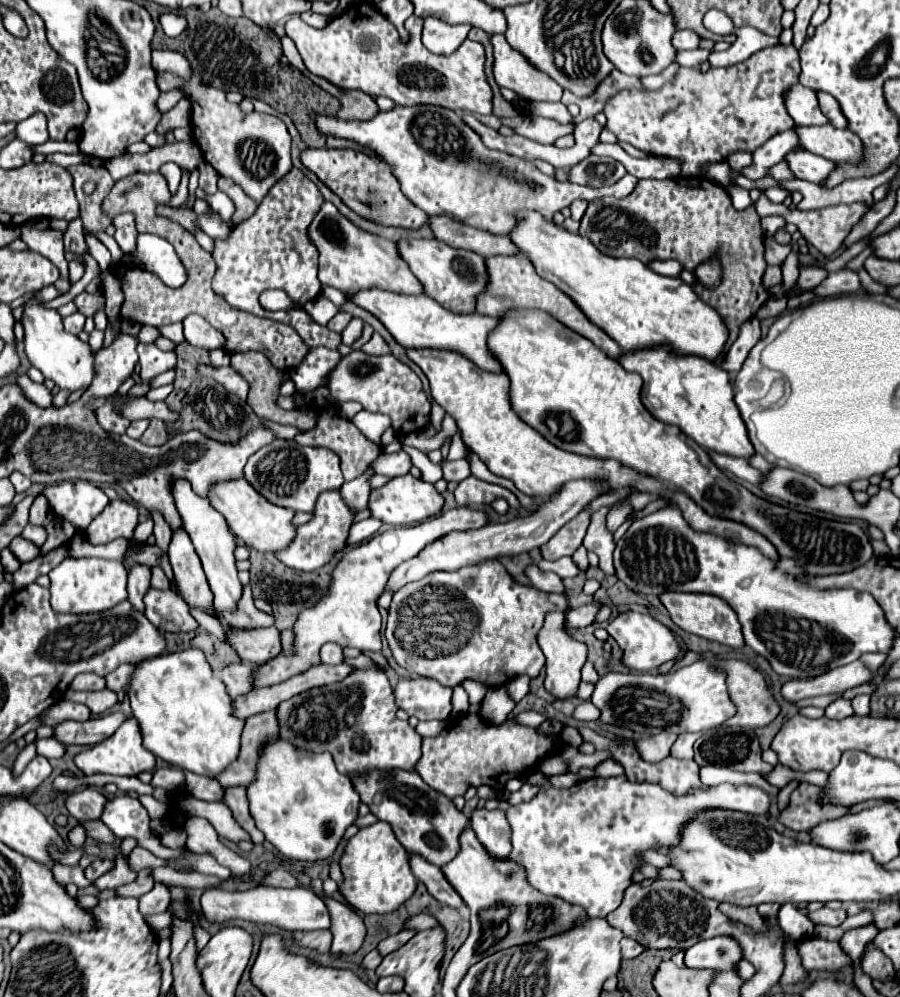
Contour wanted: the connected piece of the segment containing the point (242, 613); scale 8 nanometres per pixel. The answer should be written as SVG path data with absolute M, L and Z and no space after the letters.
M248 584L242 586L242 596L240 596L236 608L224 610L222 616L232 628L266 628L266 626L274 624L272 616L256 610Z

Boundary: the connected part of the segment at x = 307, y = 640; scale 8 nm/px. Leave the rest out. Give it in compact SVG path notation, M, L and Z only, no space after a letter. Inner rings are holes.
M454 508L446 510L430 520L418 522L416 526L400 526L386 530L382 534L376 534L374 538L350 548L344 552L336 568L332 570L332 580L328 586L328 592L310 608L302 610L298 620L294 622L294 654L278 654L276 658L268 660L266 664L260 664L254 668L252 684L254 688L264 688L278 684L282 680L288 680L294 674L302 674L308 668L320 664L318 652L324 642L338 642L342 647L352 647L361 650L380 652L380 612L378 612L378 596L382 594L382 588L386 586L386 580L390 578L390 572L402 564L404 560L410 560L418 556L420 550L424 550L428 544L440 540L442 536L454 532L454 530L476 530L488 524L488 516L482 510L474 508Z

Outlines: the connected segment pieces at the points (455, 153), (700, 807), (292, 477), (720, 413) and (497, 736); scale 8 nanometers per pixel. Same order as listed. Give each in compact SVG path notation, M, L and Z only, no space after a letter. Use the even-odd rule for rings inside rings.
M394 106L370 120L338 120L336 116L318 114L314 122L322 136L352 140L388 164L404 196L428 216L450 216L492 234L508 234L514 226L514 212L518 210L536 210L550 220L554 212L570 206L574 200L592 202L602 196L626 198L638 184L638 178L630 174L606 188L558 182L524 158L486 148L480 136L456 112L442 106Z
M608 776L608 778L590 778L590 780L580 780L578 784L570 786L570 788L546 788L546 790L540 790L530 802L524 802L524 804L518 804L518 806L510 806L506 810L506 820L510 824L510 842L512 842L512 850L508 854L510 860L514 860L518 866L522 866L526 870L526 882L536 888L538 892L546 894L546 896L558 896L570 904L576 904L576 906L582 906L590 918L606 918L610 912L614 912L620 904L622 904L622 898L624 898L624 892L626 888L632 884L632 876L634 872L640 870L640 866L644 866L646 862L642 860L642 852L646 850L666 850L666 848L676 848L678 842L680 842L680 836L682 836L682 830L686 824L690 824L700 812L706 812L706 810L732 810L732 812L744 812L744 814L760 814L760 816L766 816L768 810L770 810L770 794L764 792L762 788L758 786L748 786L748 784L742 784L742 786L736 786L736 784L720 784L720 786L712 786L712 788L694 788L690 792L686 792L684 796L674 796L670 794L668 790L664 790L660 784L654 784L654 782L632 782L628 780L628 776Z
M276 438L272 444L260 448L254 456L250 456L244 468L244 476L268 502L292 508L296 512L312 512L320 492L340 488L344 484L338 454L330 452L328 448L306 448L296 444L294 440L282 438Z
M666 346L634 350L622 354L618 362L626 370L642 376L642 404L654 418L678 426L688 438L692 438L706 450L742 458L750 458L754 454L746 424L738 412L738 406L734 404L732 384L726 370L706 358L678 354Z
M466 714L448 724L438 736L422 738L422 758L416 772L430 788L450 800L464 796L470 786L478 788L482 784L502 792L510 776L520 778L526 768L532 768L548 754L560 752L564 744L560 734L540 734L536 728L516 724L512 718L496 726L476 714Z

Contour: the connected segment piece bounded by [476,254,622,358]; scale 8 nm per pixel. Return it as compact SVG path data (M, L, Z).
M514 254L514 256L490 256L490 258L486 258L486 272L488 272L488 284L476 296L476 312L478 314L498 318L498 316L502 316L508 310L524 310L524 308L546 310L556 320L560 320L564 326L568 326L570 330L574 330L580 336L588 338L592 344L596 344L608 356L618 358L622 354L622 350L618 348L618 344L614 340L610 340L610 336L606 336L600 328L596 328L594 324L590 324L590 320L586 320L586 316L580 312L580 308L564 292L560 292L554 284L550 284L550 282L542 280L540 276L536 276L534 266L530 264L530 260L526 260L526 256L522 256L522 254Z

